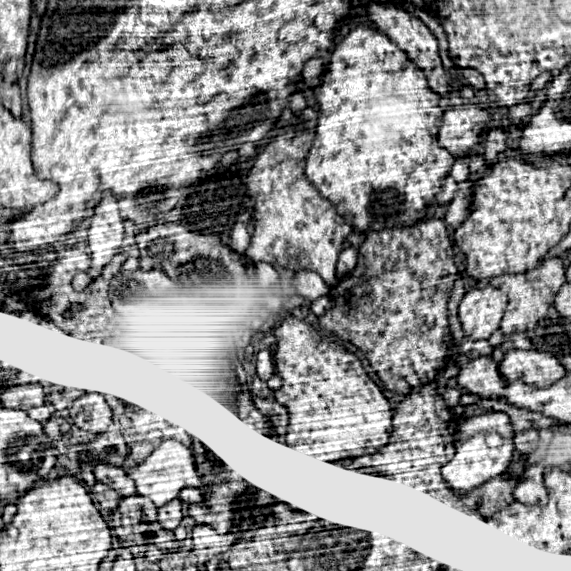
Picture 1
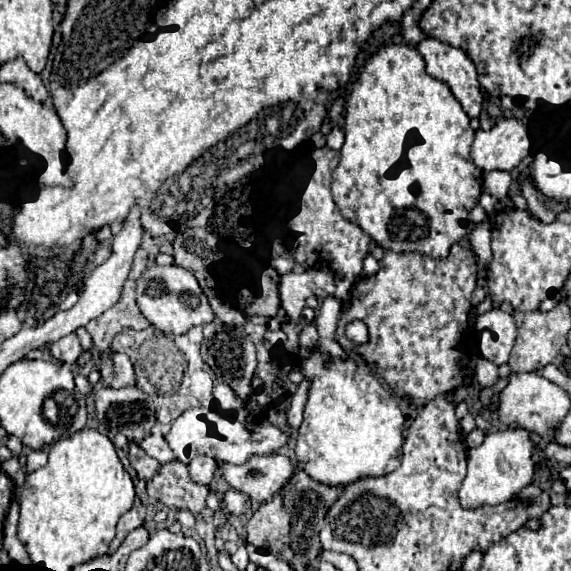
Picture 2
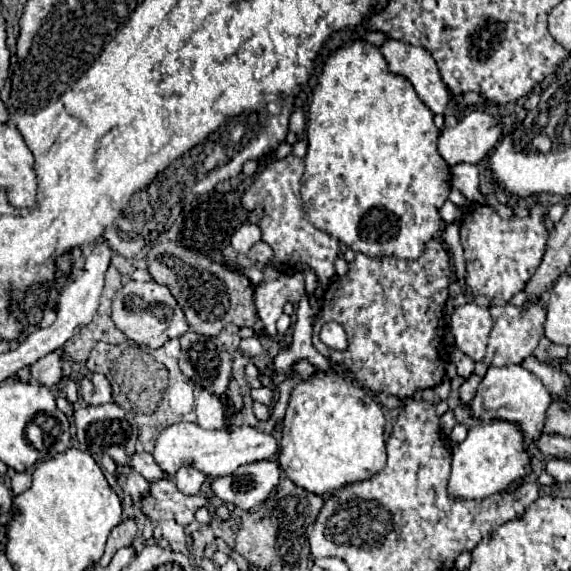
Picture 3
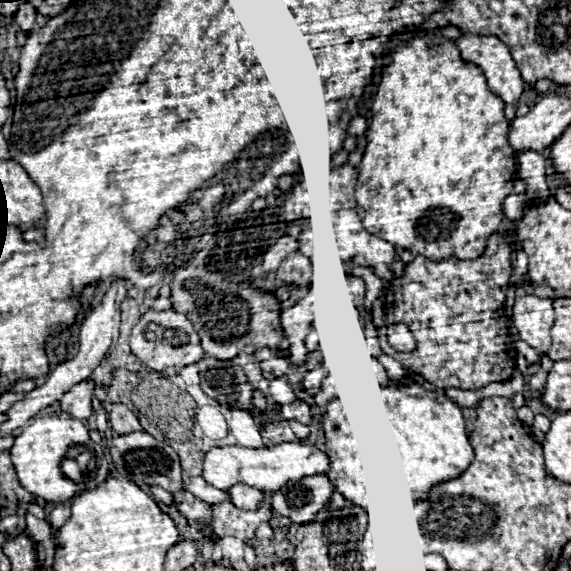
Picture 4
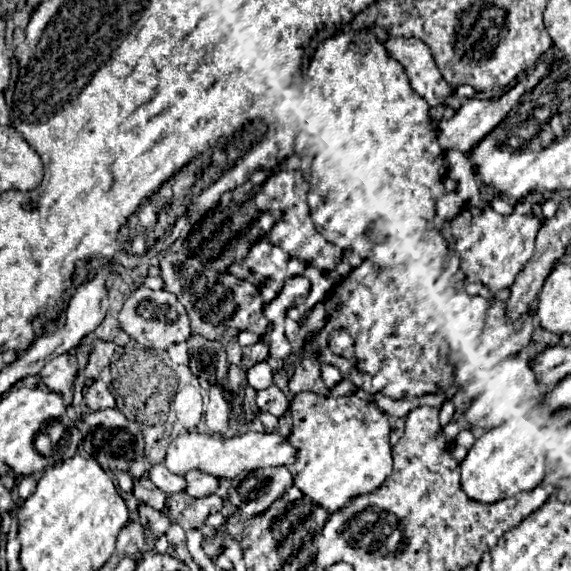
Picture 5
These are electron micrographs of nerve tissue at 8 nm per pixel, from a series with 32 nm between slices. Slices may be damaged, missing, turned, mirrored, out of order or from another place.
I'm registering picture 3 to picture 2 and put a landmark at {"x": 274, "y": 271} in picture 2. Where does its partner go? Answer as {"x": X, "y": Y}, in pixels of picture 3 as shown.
{"x": 247, "y": 280}

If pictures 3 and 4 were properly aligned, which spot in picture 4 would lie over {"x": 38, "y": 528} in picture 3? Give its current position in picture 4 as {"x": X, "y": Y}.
{"x": 82, "y": 560}

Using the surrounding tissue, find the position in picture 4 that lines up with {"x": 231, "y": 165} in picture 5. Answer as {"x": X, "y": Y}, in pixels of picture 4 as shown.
{"x": 259, "y": 174}

